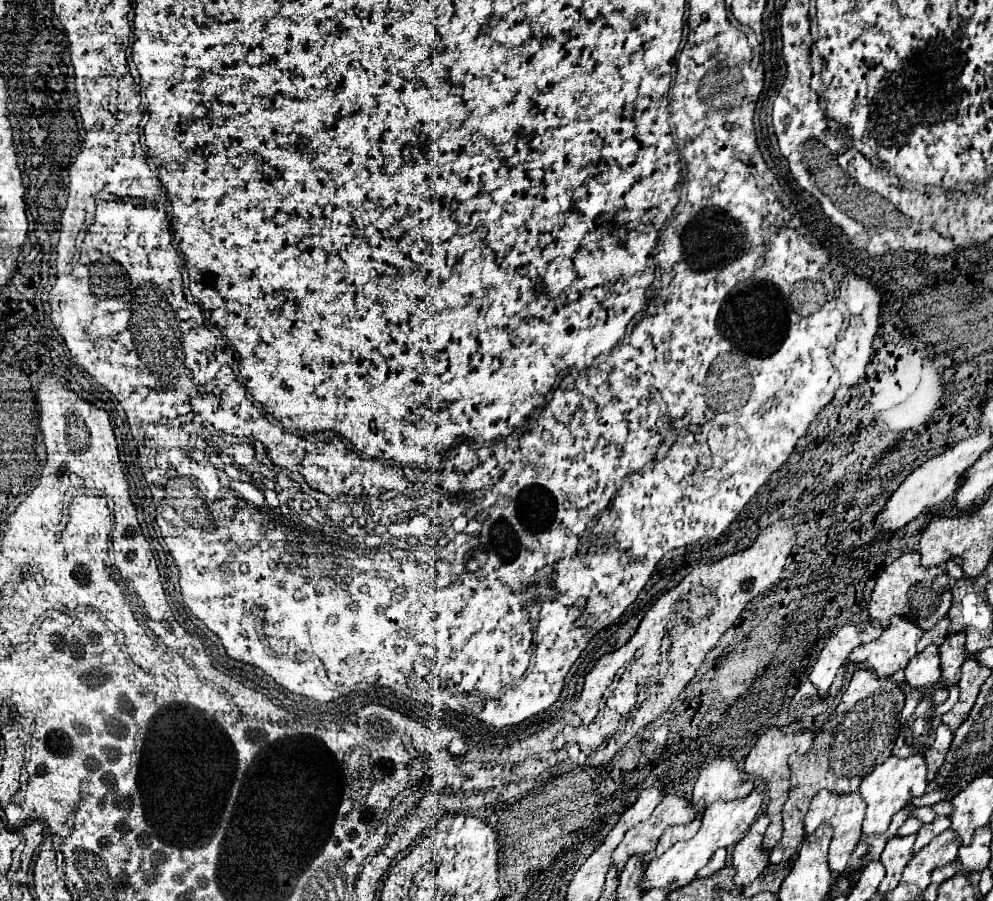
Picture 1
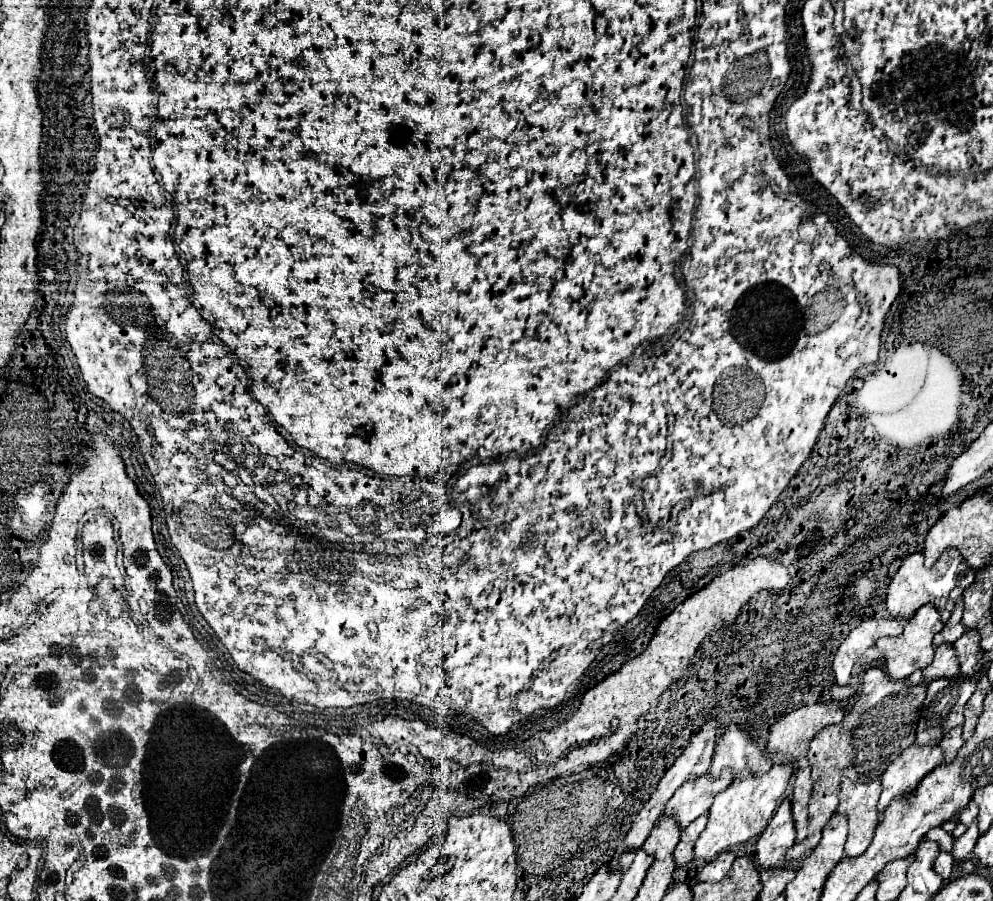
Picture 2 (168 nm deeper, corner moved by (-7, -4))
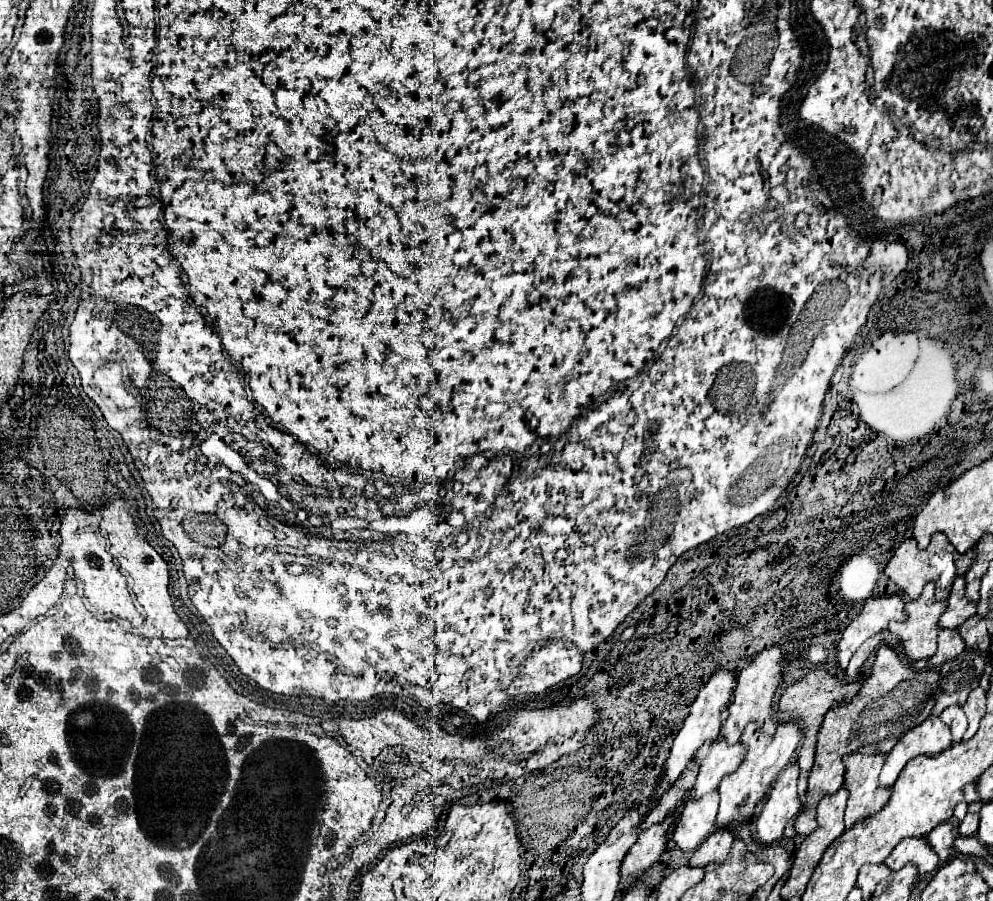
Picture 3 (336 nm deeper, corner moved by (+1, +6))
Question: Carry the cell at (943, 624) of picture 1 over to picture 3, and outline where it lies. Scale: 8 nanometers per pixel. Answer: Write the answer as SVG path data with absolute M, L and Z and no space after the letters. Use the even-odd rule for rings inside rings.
M958 576L954 580L952 592L948 596L948 608L938 620L940 628L958 628L964 620L968 620L970 616L976 614L976 606L970 600L966 600L966 596L964 596L964 586L966 586L964 576Z

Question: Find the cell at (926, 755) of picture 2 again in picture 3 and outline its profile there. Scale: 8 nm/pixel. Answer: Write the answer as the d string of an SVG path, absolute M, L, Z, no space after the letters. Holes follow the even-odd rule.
M938 716L924 720L920 726L906 732L898 740L898 744L892 748L892 752L886 756L884 768L880 772L880 786L890 788L894 784L894 778L898 778L902 766L906 766L906 762L910 758L916 758L916 756L928 754L928 752L940 754L950 744L952 744L950 728L946 724L942 724L942 720Z

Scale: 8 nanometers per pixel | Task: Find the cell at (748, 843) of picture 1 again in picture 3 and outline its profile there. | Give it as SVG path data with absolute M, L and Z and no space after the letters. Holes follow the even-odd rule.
M790 764L780 776L778 782L774 784L770 798L766 800L758 820L756 820L756 830L758 830L758 840L762 844L774 844L776 840L782 838L786 824L798 814L800 810L800 800L796 792L796 780L798 780L798 766Z

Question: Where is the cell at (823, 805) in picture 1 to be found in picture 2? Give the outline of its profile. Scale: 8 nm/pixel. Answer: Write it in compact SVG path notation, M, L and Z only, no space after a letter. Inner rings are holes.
M848 778L842 780L840 788L840 804L838 814L846 814L850 822L850 832L846 840L846 856L860 856L872 842L874 830L880 824L880 814L876 810L876 802L880 796L882 784L880 778L868 782L852 782Z

